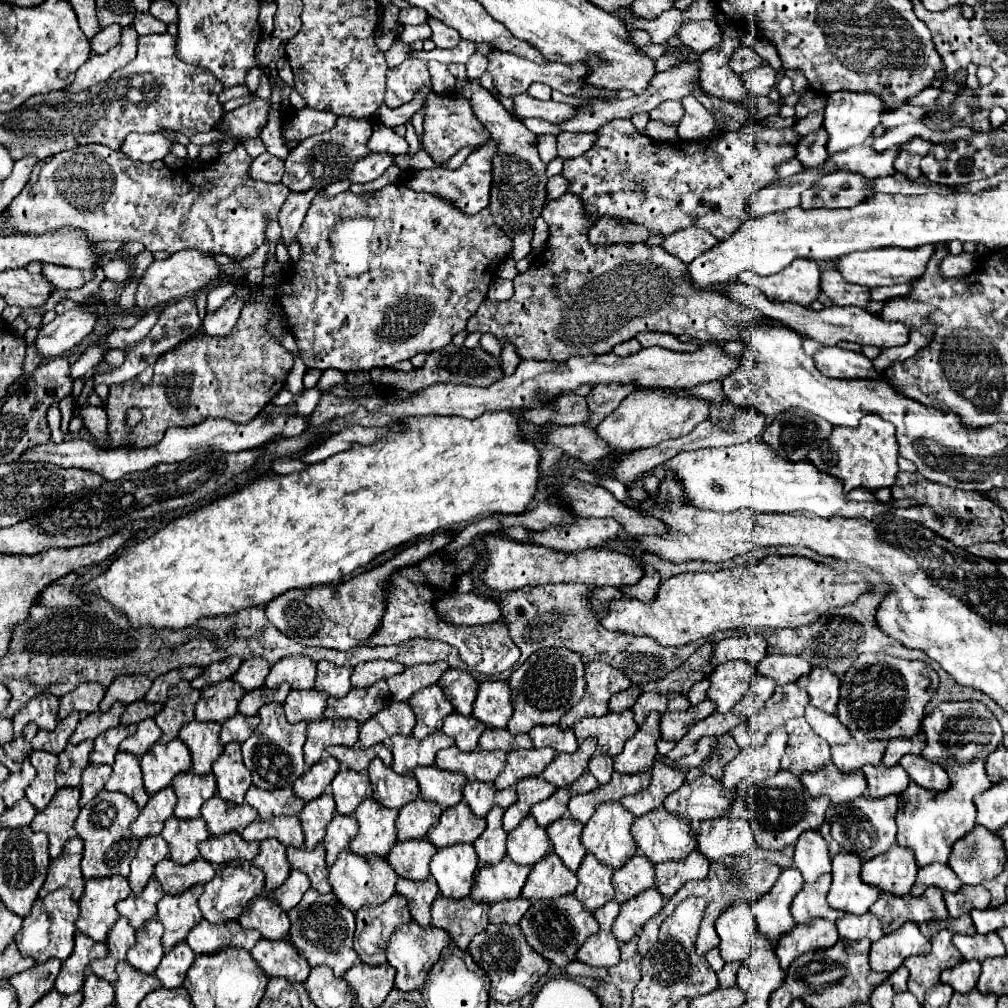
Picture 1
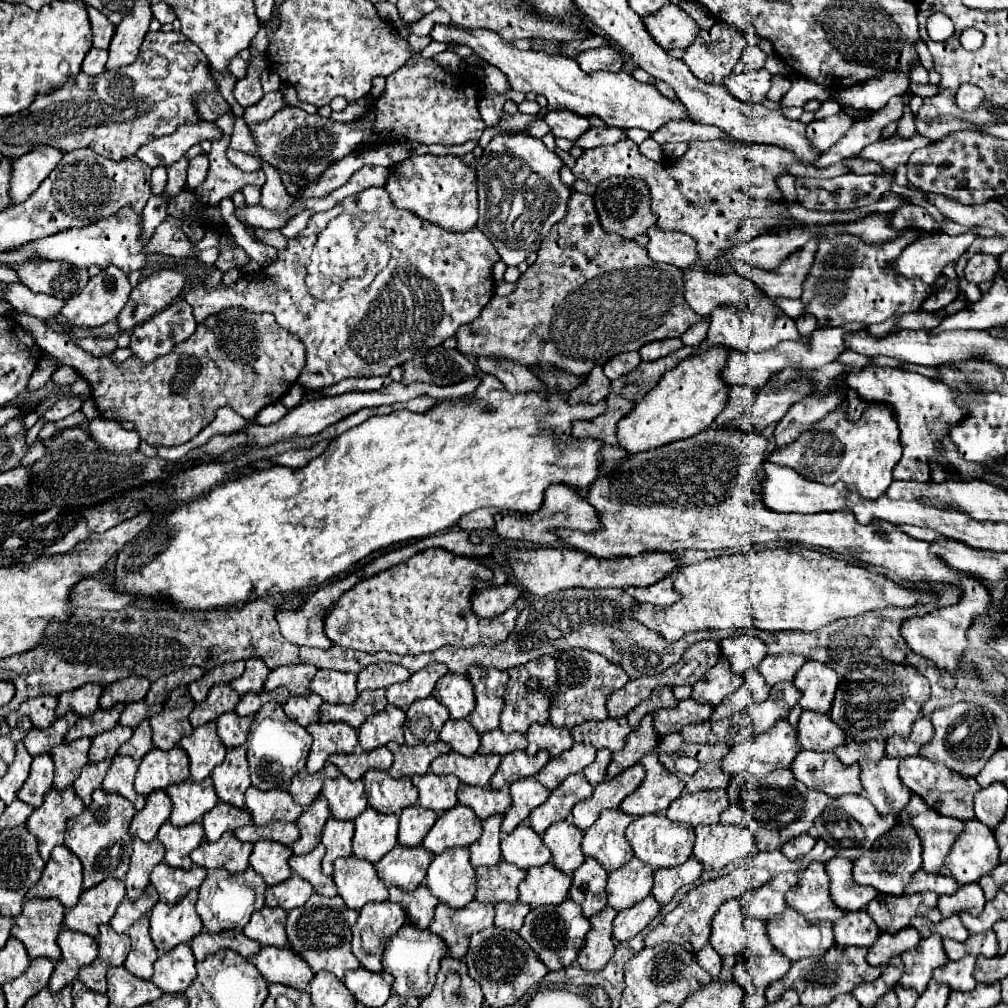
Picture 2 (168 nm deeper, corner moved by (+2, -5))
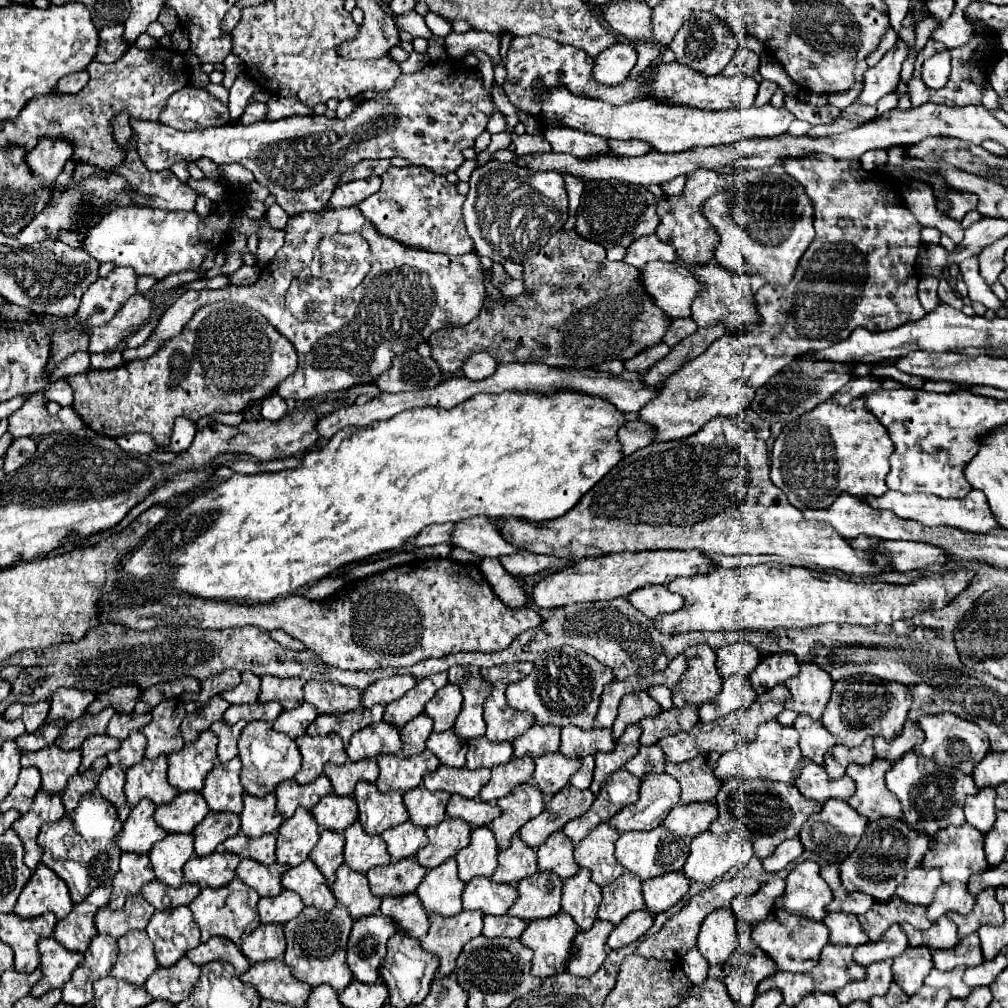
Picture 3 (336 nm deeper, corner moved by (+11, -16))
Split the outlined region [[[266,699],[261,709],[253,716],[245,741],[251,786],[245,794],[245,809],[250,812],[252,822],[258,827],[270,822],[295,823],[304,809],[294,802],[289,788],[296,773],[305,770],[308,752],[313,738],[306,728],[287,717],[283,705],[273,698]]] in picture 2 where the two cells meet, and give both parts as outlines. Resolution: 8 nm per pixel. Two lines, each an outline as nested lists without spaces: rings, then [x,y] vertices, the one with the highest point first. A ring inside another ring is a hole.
[[[273,698],[270,700],[266,699],[252,717],[253,722],[245,741],[251,786],[260,791],[289,790],[294,775],[306,768],[313,738],[306,728],[287,717],[283,705]]]
[[[248,787],[245,794],[245,809],[250,812],[252,822],[258,827],[270,822],[295,823],[304,809],[294,802],[289,790],[272,789],[260,791]]]

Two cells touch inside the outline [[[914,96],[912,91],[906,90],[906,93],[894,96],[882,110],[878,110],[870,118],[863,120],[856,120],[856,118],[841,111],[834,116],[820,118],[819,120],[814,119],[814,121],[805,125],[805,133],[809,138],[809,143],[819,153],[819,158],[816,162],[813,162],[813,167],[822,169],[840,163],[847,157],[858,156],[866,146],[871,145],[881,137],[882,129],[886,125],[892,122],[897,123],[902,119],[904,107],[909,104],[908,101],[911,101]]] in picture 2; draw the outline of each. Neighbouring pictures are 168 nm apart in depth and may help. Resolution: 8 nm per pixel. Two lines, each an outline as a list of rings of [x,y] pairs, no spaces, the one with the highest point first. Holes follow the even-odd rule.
[[[906,90],[906,93],[894,96],[882,110],[871,115],[870,118],[856,120],[846,136],[833,145],[826,153],[819,154],[818,160],[813,162],[813,167],[822,169],[835,163],[840,163],[847,157],[858,156],[862,150],[881,137],[882,129],[889,123],[897,123],[904,115],[904,107],[914,97],[914,93]]]
[[[841,111],[834,116],[820,118],[819,120],[814,119],[805,125],[805,133],[814,149],[819,154],[824,154],[833,148],[833,145],[838,143],[842,137],[846,136],[855,121],[856,118]]]

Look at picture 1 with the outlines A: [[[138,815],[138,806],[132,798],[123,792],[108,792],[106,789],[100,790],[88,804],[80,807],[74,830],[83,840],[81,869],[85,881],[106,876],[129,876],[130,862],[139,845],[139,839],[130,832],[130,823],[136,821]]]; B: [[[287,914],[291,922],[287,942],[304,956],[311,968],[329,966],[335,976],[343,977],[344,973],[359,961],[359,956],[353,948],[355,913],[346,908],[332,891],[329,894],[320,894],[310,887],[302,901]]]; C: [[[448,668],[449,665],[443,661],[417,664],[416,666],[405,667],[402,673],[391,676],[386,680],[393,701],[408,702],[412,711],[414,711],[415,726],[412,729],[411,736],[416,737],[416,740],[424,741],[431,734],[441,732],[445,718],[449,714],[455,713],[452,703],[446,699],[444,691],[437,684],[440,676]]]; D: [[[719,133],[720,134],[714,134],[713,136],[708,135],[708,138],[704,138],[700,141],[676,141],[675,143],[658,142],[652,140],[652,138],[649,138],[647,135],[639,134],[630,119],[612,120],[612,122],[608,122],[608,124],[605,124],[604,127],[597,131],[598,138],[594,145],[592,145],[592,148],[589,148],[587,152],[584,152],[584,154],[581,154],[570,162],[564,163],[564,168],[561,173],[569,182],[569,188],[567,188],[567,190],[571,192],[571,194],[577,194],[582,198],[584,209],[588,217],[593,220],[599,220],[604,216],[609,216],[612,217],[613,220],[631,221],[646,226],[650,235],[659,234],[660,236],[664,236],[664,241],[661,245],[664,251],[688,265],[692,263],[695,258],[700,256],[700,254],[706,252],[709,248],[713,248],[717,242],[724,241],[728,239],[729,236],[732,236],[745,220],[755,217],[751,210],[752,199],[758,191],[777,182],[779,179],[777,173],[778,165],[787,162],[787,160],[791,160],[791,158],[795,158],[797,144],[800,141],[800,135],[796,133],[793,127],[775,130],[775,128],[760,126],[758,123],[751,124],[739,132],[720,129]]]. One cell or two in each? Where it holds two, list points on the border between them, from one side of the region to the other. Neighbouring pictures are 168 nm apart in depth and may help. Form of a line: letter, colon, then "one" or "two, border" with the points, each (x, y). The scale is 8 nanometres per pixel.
A: one
B: one
C: two, border (436, 683), (431, 683), (419, 689), (408, 701)
D: two, border (664, 237), (673, 231), (694, 225), (706, 230), (717, 241)

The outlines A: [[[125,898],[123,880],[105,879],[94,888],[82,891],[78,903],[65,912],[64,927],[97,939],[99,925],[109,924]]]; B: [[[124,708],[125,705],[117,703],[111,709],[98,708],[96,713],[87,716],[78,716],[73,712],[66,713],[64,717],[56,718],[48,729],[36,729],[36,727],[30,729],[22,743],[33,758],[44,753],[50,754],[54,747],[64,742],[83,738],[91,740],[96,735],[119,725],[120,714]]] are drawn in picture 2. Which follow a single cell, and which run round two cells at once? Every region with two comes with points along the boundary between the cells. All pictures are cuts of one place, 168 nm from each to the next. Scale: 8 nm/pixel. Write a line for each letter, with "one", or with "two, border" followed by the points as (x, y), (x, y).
A: one
B: two, border (79, 716), (65, 733), (65, 741)

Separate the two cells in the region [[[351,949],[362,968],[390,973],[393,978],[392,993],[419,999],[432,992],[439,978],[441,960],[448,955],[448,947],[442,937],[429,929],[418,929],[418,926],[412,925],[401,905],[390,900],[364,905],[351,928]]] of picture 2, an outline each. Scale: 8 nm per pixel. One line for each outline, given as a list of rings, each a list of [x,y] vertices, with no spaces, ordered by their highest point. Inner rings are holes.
[[[390,900],[366,903],[351,928],[351,949],[360,966],[368,971],[383,972],[381,955],[387,941],[406,922],[406,913],[399,903]]]
[[[409,921],[389,937],[381,955],[383,973],[390,973],[393,978],[392,993],[402,997],[426,997],[432,992],[439,978],[441,960],[447,956],[448,947],[438,934],[429,929],[418,929]]]

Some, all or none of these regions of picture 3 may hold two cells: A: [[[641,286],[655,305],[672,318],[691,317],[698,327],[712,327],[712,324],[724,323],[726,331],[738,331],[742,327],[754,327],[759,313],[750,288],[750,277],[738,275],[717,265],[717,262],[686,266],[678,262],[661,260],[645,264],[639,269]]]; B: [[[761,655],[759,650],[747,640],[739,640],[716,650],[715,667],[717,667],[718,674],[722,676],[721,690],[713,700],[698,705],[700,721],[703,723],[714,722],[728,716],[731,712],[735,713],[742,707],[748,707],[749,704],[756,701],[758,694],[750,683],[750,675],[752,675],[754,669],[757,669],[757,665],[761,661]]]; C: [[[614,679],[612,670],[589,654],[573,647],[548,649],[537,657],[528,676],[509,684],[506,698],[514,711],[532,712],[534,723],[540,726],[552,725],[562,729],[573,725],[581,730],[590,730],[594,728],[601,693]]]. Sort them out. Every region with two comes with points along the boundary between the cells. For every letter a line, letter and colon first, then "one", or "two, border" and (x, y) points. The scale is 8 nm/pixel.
A: two, border (686, 266), (702, 286), (690, 303), (690, 316)
B: two, border (749, 677), (747, 675), (735, 674), (722, 679)
C: one

